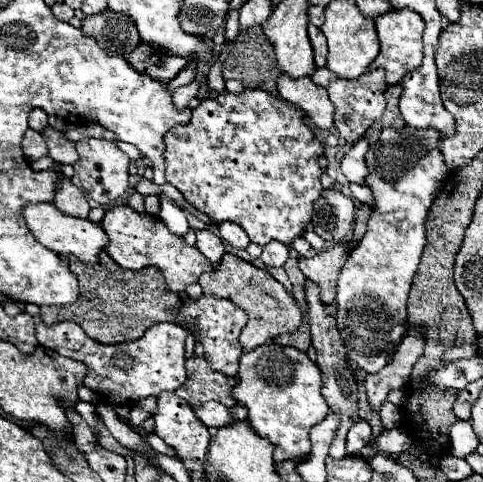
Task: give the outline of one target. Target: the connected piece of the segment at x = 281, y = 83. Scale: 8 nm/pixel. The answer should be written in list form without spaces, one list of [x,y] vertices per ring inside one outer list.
[[[281,74],[277,78],[277,90],[283,100],[301,108],[311,118],[317,130],[333,130],[335,106],[331,104],[325,88],[313,84],[313,80],[307,76],[293,80]]]

